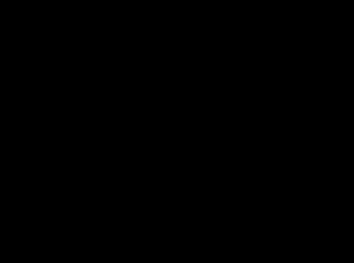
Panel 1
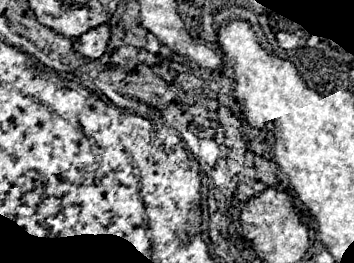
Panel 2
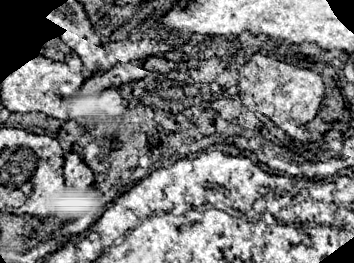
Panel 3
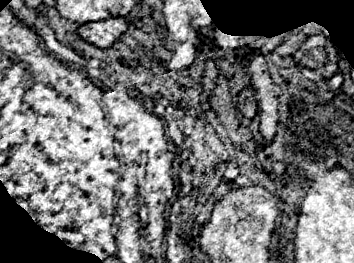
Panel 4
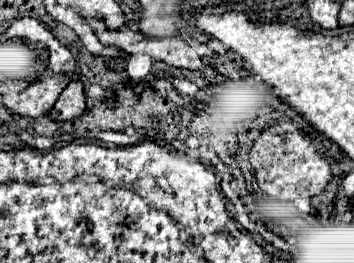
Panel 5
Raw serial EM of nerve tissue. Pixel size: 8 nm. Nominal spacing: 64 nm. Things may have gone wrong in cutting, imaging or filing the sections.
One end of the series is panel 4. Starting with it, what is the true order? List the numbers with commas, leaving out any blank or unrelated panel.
4, 3, 5, 2

